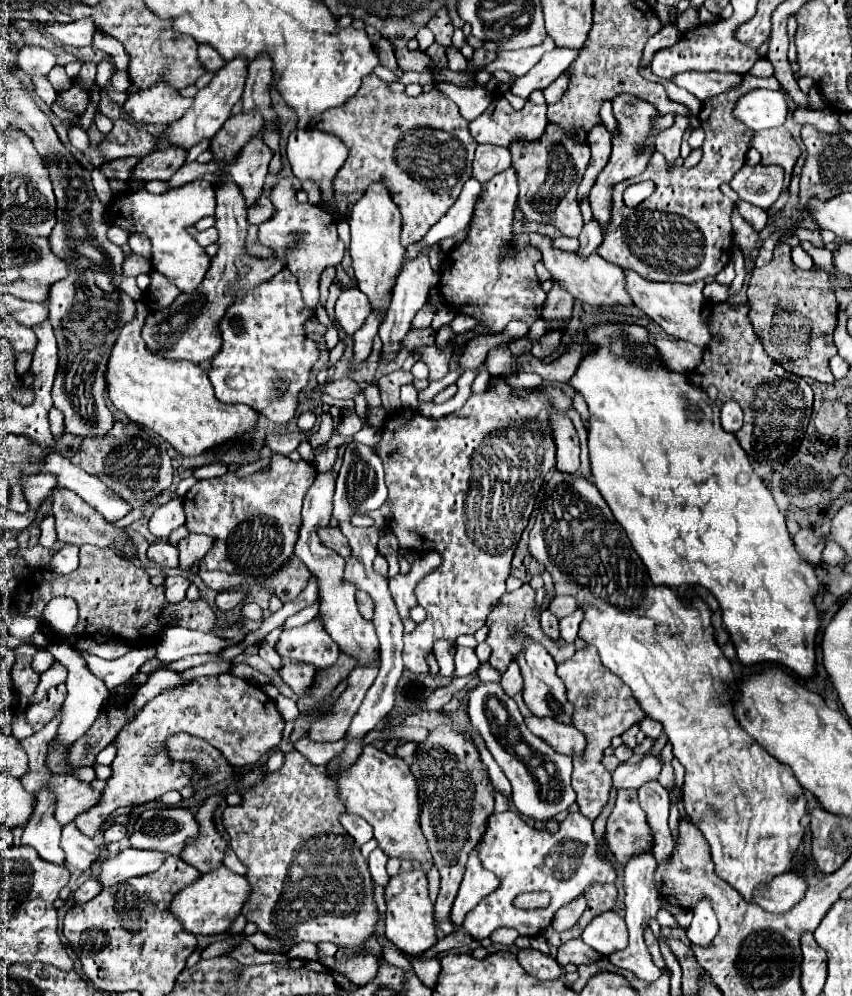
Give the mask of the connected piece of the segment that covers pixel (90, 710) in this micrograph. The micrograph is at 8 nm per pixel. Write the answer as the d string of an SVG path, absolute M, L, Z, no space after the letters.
M51 642L49 652L67 666L69 676L67 676L67 698L63 702L63 718L61 718L61 726L59 726L59 734L55 736L53 746L47 750L47 768L55 774L67 774L71 772L71 768L67 766L67 746L71 742L75 742L79 736L83 736L83 732L87 732L87 728L95 722L99 710L103 708L105 700L109 700L109 690L105 690L105 682L99 680L97 676L93 676L85 664L85 660L81 656L77 656L67 644L63 642Z

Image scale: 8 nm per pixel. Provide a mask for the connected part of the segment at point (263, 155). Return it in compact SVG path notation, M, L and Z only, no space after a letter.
M255 136L253 140L249 140L249 144L245 144L245 152L241 152L237 160L233 160L229 176L241 188L247 206L255 204L255 200L259 198L271 158L273 152L269 150L269 146L265 146L265 142Z

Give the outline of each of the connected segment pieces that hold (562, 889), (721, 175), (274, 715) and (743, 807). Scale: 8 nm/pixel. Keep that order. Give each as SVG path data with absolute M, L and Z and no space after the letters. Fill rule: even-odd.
M515 810L501 814L495 812L489 816L487 832L479 846L479 858L483 866L499 878L501 884L497 890L485 896L463 920L463 930L475 940L487 938L499 926L515 928L521 936L537 936L551 924L551 918L561 906L579 898L591 884L615 884L617 880L617 868L611 856L599 854L593 822L581 816L581 812L567 814L567 818L559 822L557 832L529 826ZM541 890L551 892L551 902L547 908L521 910L513 906L513 900L519 894Z
M745 74L741 84L737 88L729 88L729 92L717 94L709 100L703 102L699 120L705 132L703 143L703 158L695 168L671 168L667 170L665 158L655 152L645 168L645 172L637 178L629 178L613 188L613 208L611 208L611 220L603 228L603 242L597 248L597 254L621 268L633 268L639 272L643 278L653 280L653 282L685 282L693 284L697 280L703 280L707 276L715 276L731 258L731 246L733 246L733 230L731 230L731 214L733 214L733 202L723 196L719 186L723 182L729 182L735 172L745 164L745 154L751 148L751 136L753 130L745 128L741 122L737 122L731 116L731 110L737 102L739 96L747 94L753 88L781 88L779 82L769 76L769 78L757 78L753 74ZM641 180L653 180L655 182L655 192L639 206L629 208L623 202L623 192L627 186L641 182Z
M217 674L217 676L205 676L205 678L197 678L185 686L179 688L171 688L161 692L159 696L155 696L153 700L149 700L143 710L131 720L127 722L125 730L131 732L119 732L115 742L117 744L117 756L111 764L111 776L107 780L107 786L101 794L101 800L97 800L97 804L93 808L89 808L89 812L83 812L83 816L75 818L75 826L89 838L99 834L101 824L109 818L111 812L115 812L121 806L137 806L137 804L145 804L151 800L157 800L159 796L163 796L169 790L181 790L185 788L191 778L193 778L193 768L185 768L185 764L169 764L169 756L165 756L165 738L173 736L173 734L191 734L197 736L205 742L209 742L213 748L221 750L221 754L227 758L227 762L235 768L241 766L251 766L257 764L265 754L269 754L273 748L279 746L279 742L283 740L283 718L277 712L275 702L261 690L261 686L257 684L249 684L247 680L241 680L233 674Z
M557 472L557 480L549 480L545 490L537 494L537 518L529 532L529 554L551 574L557 594L585 598L585 604L577 604L577 608L585 612L579 638L599 650L603 666L633 690L633 696L649 718L663 724L675 758L685 766L683 808L691 824L695 824L709 842L717 876L749 900L761 882L769 882L789 868L805 834L801 818L807 812L807 796L793 772L777 758L769 756L769 752L737 724L727 696L727 684L733 680L733 672L729 660L715 644L709 606L701 598L683 598L677 590L651 582L625 530L613 518L599 490L583 474L569 476ZM709 806L715 806L717 814L713 814Z

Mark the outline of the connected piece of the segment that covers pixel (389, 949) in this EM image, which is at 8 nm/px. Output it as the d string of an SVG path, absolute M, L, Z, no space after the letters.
M379 938L379 942L381 942L381 946L385 948L385 950L383 950L383 958L385 958L389 964L393 964L393 966L397 966L397 968L401 968L401 970L411 970L409 960L407 960L393 944L389 944L385 938Z

